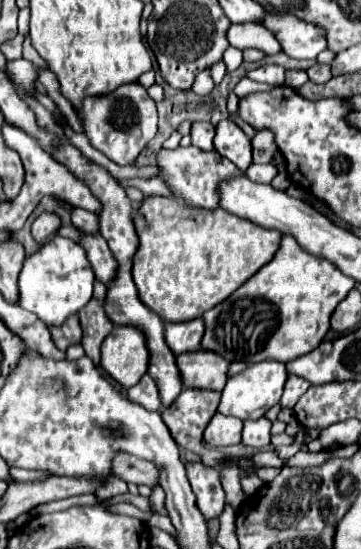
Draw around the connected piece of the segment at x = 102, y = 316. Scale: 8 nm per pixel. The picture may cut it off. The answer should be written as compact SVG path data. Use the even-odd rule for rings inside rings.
M94 281L94 293L92 299L80 309L78 319L80 319L80 327L82 327L82 347L86 351L86 355L98 365L100 363L100 345L104 341L104 337L114 329L114 325L108 321L106 313L102 311L102 301L106 297L106 289L102 281Z

